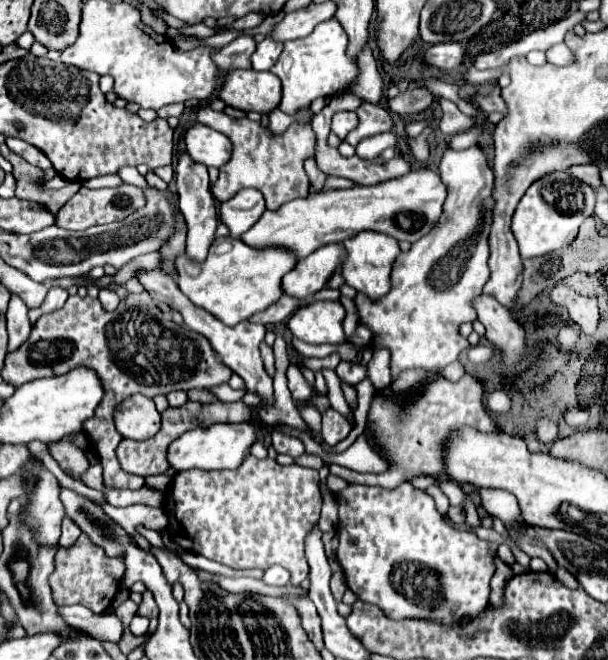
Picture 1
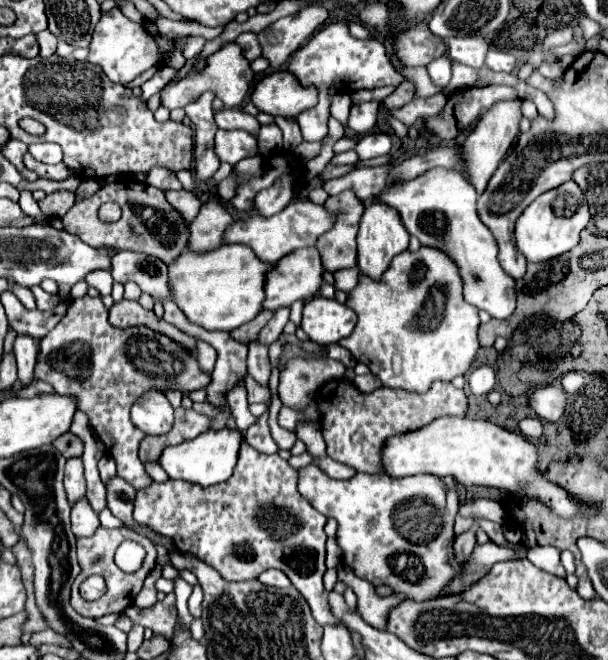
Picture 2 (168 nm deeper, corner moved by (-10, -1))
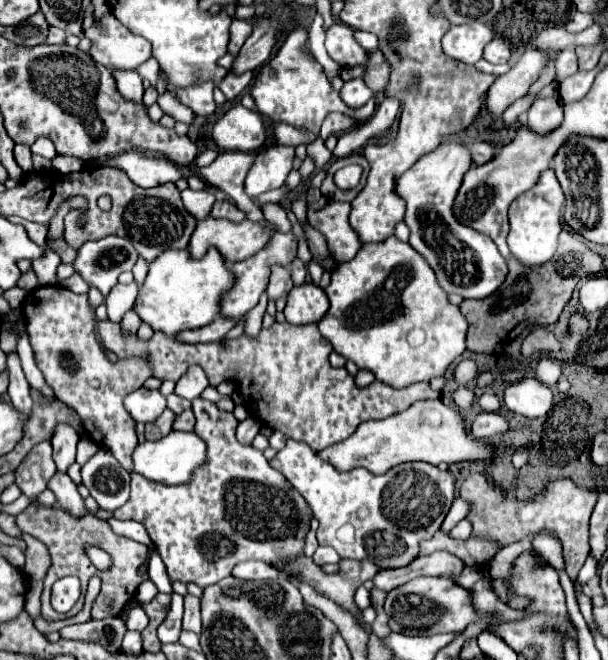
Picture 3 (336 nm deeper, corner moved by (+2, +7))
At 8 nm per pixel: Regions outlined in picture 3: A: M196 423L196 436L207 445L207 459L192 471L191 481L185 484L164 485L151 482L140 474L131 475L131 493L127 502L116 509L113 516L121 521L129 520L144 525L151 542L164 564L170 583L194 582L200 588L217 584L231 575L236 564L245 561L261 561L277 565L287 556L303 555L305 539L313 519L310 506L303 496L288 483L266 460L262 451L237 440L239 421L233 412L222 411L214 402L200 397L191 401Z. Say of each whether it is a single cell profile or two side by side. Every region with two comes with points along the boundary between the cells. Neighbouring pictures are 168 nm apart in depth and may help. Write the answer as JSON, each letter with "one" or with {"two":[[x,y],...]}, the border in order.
{"A":"one"}

